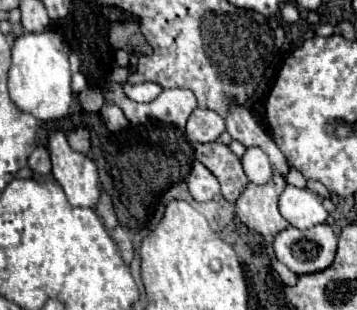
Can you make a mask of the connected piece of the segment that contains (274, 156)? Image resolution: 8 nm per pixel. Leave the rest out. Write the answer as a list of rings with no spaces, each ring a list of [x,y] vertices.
[[[234,105],[226,117],[226,129],[232,135],[232,139],[240,141],[244,147],[260,147],[272,161],[274,171],[286,175],[288,173],[288,161],[274,143],[273,138],[264,127],[250,115],[246,107]]]

